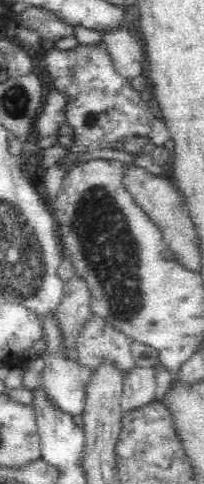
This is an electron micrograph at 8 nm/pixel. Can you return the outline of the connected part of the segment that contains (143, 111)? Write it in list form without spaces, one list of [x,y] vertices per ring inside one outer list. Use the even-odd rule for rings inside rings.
[[[103,40],[97,44],[77,43],[74,48],[59,50],[54,47],[45,50],[44,55],[47,72],[53,80],[53,86],[57,91],[63,92],[67,97],[65,106],[65,124],[73,130],[72,143],[65,148],[65,156],[57,163],[64,169],[65,175],[74,169],[81,161],[79,157],[93,150],[122,150],[122,144],[129,138],[148,136],[151,132],[153,121],[156,119],[149,108],[148,103],[141,101],[139,92],[131,87],[131,81],[122,78],[116,73],[111,55]]]

